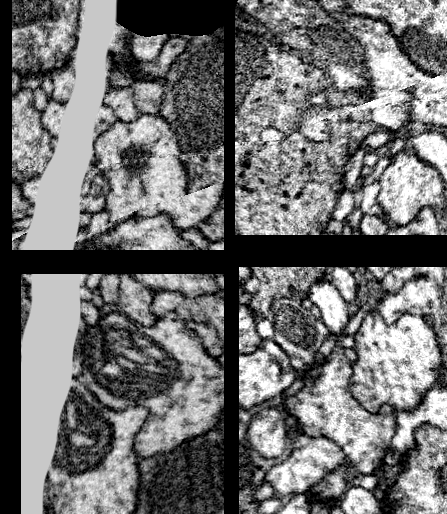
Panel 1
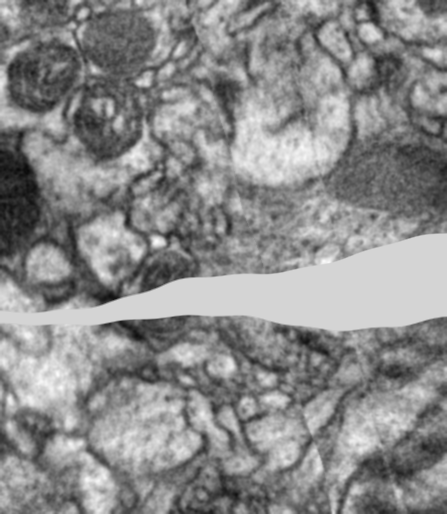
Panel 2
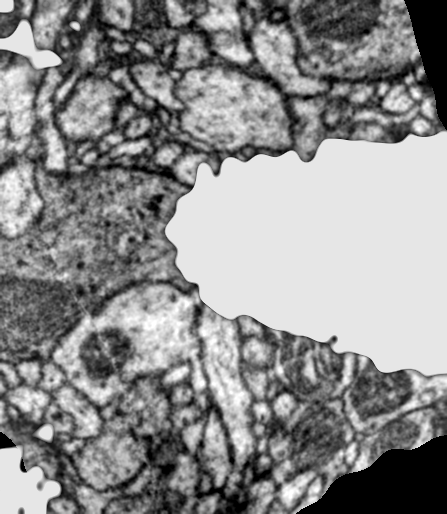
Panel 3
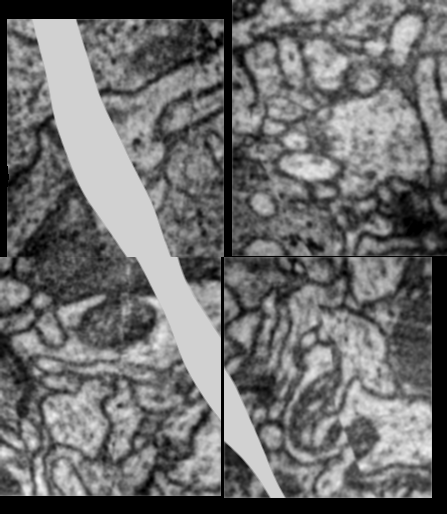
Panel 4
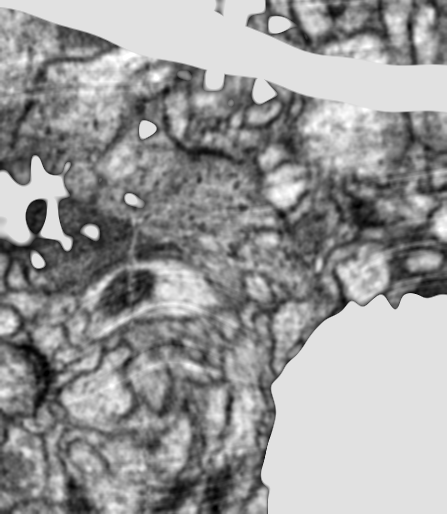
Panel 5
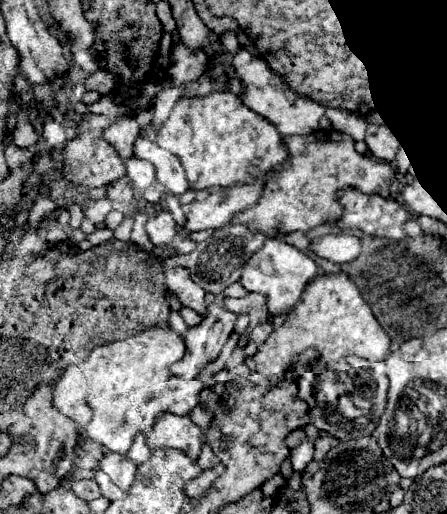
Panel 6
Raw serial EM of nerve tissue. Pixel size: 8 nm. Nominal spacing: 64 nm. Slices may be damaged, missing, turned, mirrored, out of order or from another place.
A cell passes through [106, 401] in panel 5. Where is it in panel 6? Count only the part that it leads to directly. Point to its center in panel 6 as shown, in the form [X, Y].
[151, 505]

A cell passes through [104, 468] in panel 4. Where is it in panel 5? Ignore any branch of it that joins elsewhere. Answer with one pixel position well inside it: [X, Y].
[142, 474]

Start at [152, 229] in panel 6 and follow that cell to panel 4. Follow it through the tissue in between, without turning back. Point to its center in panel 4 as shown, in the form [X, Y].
[295, 141]

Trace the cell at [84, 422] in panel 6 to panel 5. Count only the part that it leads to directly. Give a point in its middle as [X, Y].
[52, 315]

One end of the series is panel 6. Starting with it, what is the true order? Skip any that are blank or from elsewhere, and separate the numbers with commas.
6, 2, 1, 3, 5, 4

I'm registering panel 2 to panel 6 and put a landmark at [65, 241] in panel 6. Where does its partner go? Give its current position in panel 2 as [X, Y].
[309, 347]

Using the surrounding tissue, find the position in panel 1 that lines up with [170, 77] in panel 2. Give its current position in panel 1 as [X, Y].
[90, 290]

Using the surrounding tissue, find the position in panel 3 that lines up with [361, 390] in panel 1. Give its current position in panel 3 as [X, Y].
[284, 133]

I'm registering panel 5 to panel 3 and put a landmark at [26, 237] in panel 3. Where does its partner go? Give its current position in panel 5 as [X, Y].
[126, 181]

